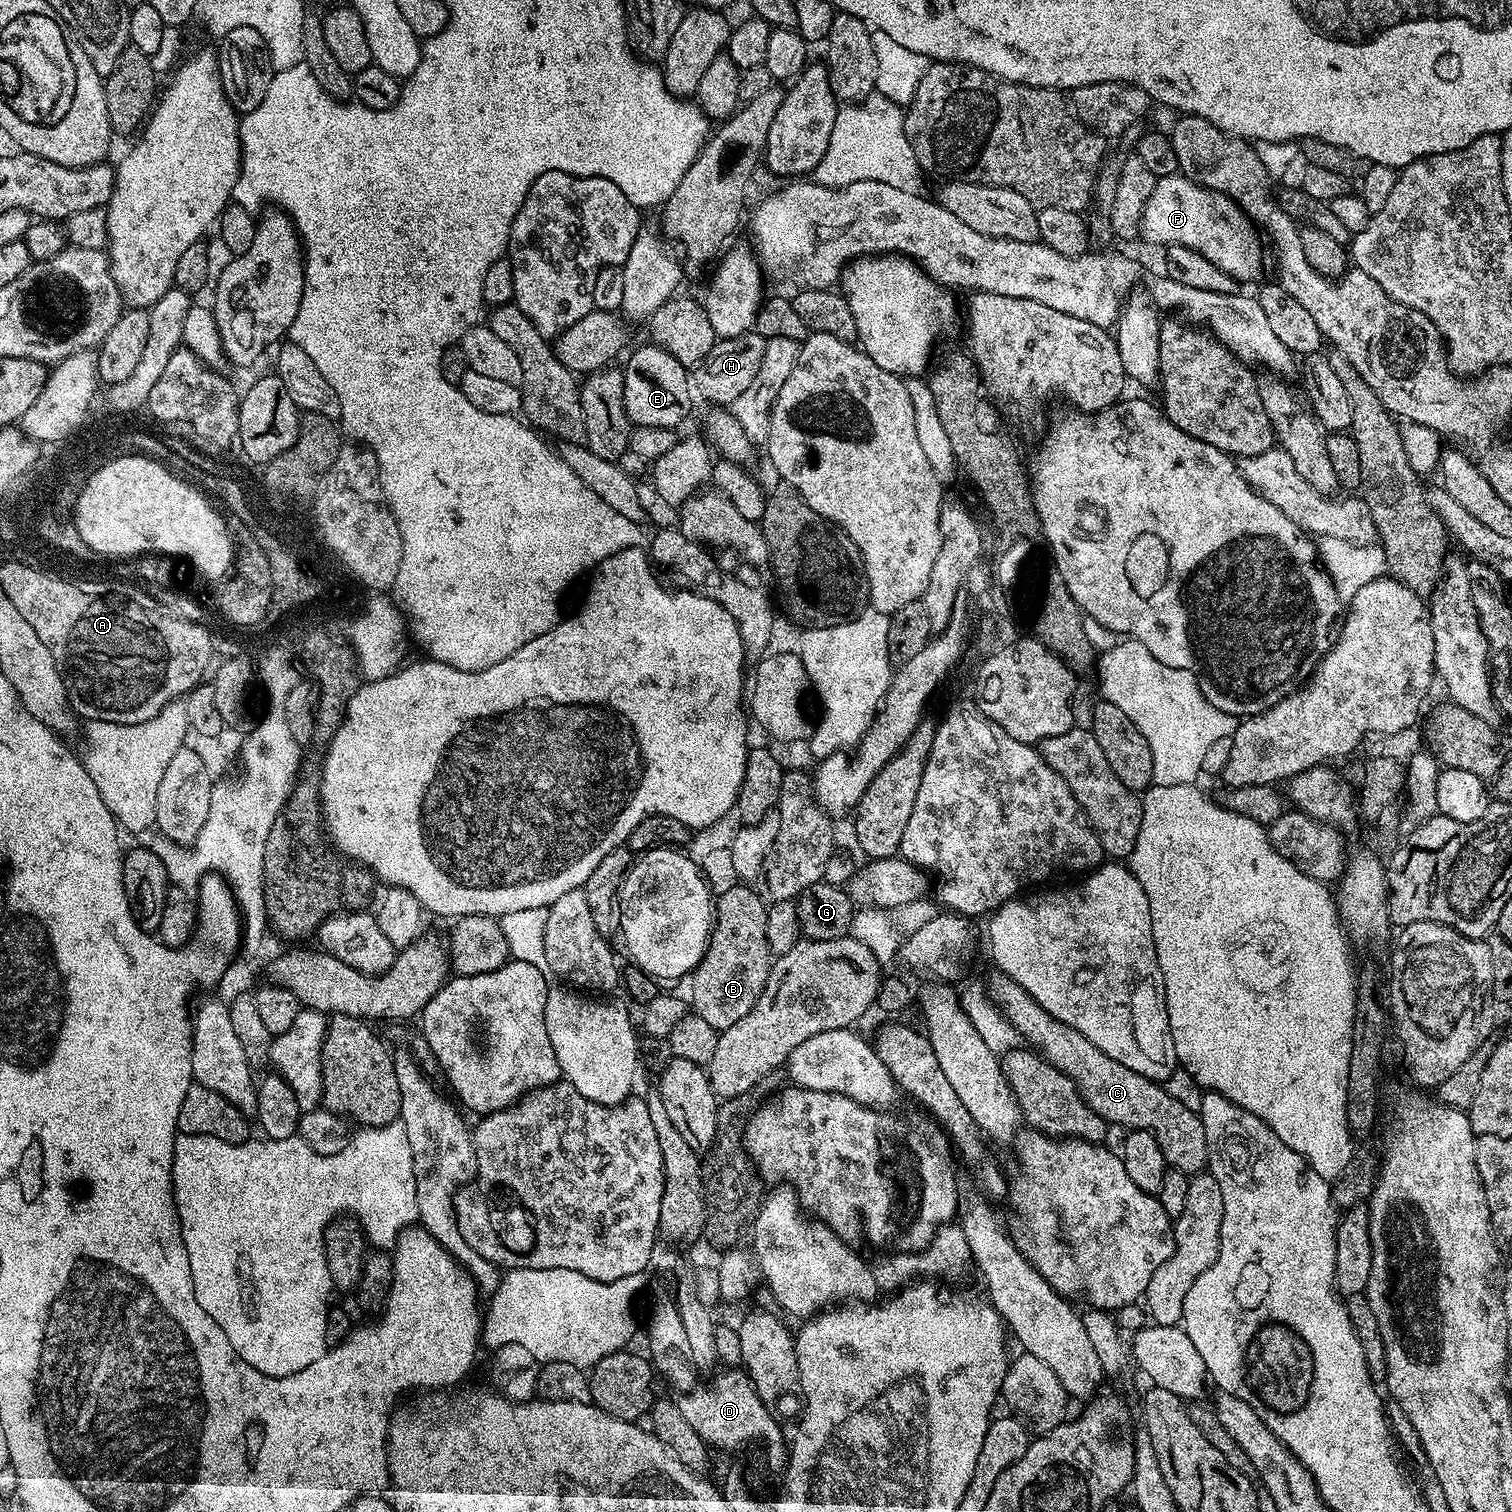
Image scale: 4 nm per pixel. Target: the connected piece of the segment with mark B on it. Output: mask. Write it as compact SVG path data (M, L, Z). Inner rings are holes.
M739 884L717 897L707 950L690 974L691 1009L719 1032L734 1026L750 1012L765 988L774 963L765 940L767 905L752 889Z

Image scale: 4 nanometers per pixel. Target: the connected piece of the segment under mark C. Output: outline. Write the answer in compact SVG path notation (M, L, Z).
M993 971L993 976L986 980L986 991L1001 1012L1018 1030L1020 1036L1030 1043L1044 1059L1058 1070L1062 1070L1078 1086L1080 1097L1090 1106L1090 1110L1098 1113L1109 1125L1121 1124L1124 1130L1152 1132L1162 1146L1162 1154L1169 1166L1180 1172L1200 1174L1208 1166L1208 1147L1206 1146L1206 1130L1200 1121L1200 1113L1182 1106L1178 1098L1170 1098L1163 1083L1146 1078L1142 1074L1134 1074L1126 1066L1114 1062L1110 1054L1102 1054L1090 1038L1082 1038L1078 1030L1066 1026L1066 1022L1058 1022L1018 982Z

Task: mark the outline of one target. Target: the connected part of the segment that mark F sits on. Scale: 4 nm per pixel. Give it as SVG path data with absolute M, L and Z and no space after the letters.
M1183 174L1161 176L1157 179L1154 194L1150 194L1150 202L1146 202L1146 210L1140 219L1140 236L1148 239L1152 244L1160 244L1159 246L1169 244L1190 246L1190 250L1198 250L1198 254L1202 254L1202 258L1210 258L1210 262L1214 262L1214 266L1218 266L1220 270L1226 270L1226 274L1230 274L1238 282L1261 279L1259 276L1260 271L1264 268L1266 248L1256 225L1230 197L1224 196L1220 192L1214 192L1211 188L1203 188L1201 184L1188 179Z

